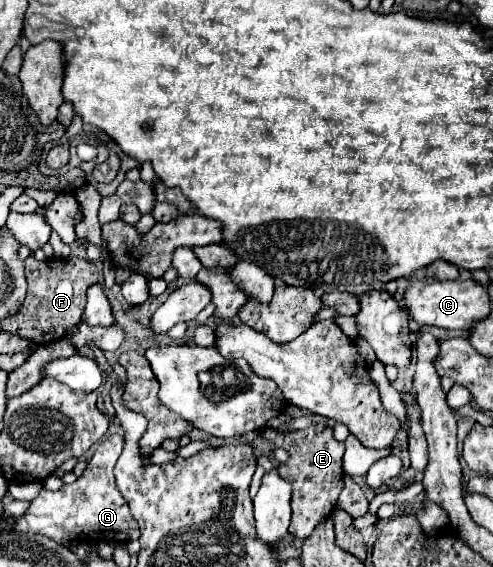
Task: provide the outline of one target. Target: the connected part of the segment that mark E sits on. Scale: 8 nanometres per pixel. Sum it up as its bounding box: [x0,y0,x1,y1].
[263,422,345,540]

